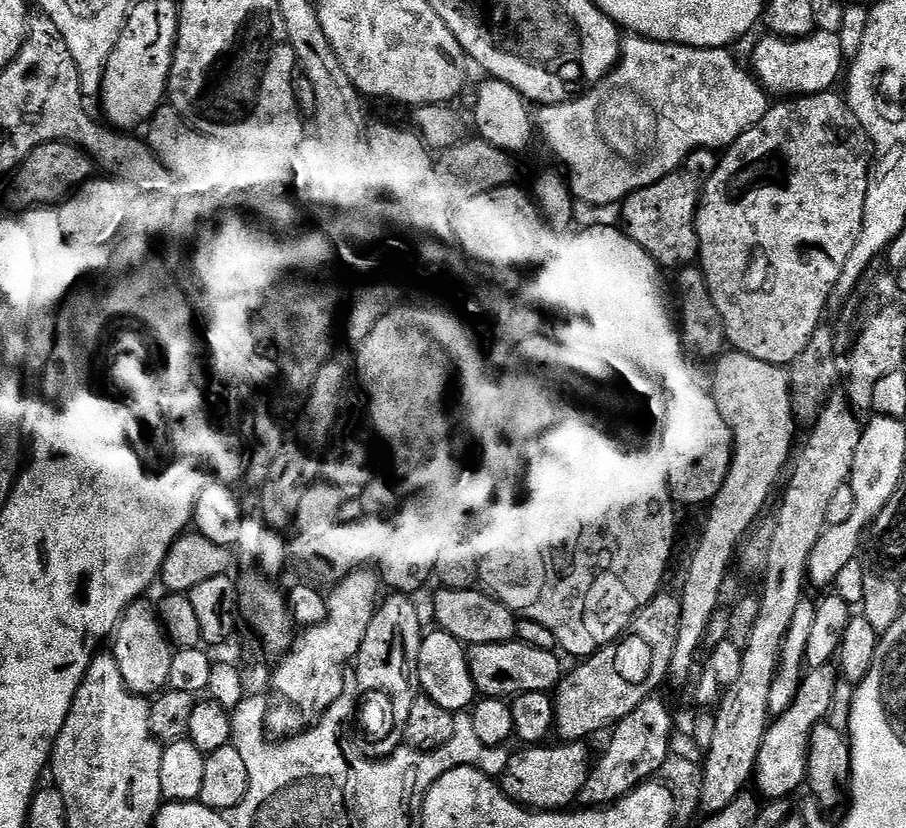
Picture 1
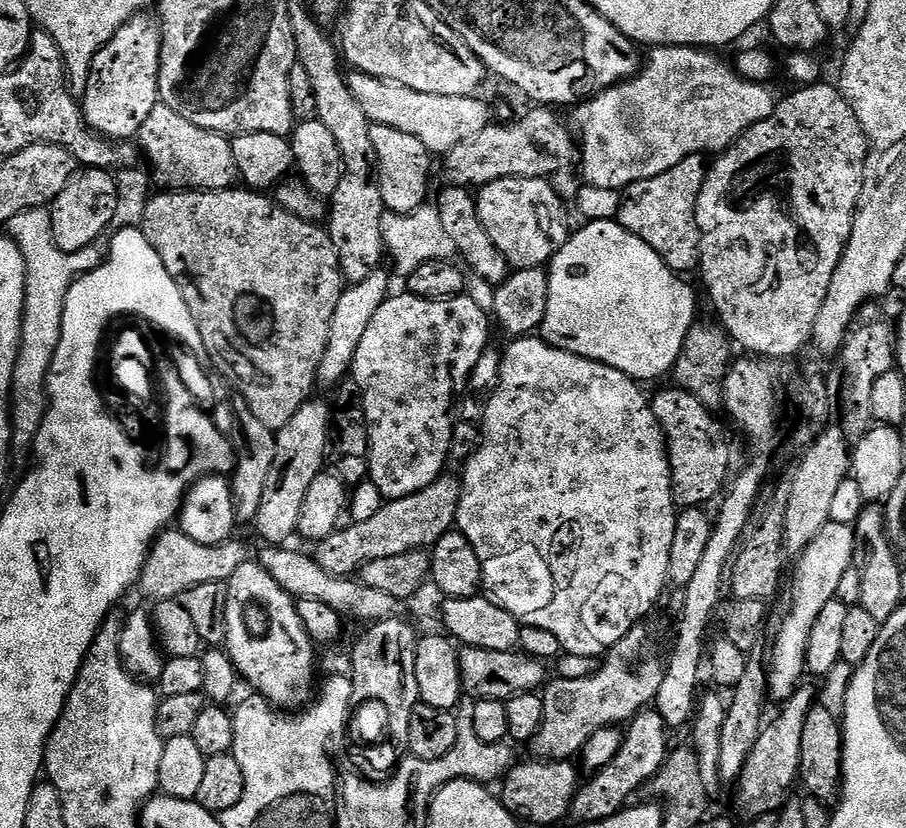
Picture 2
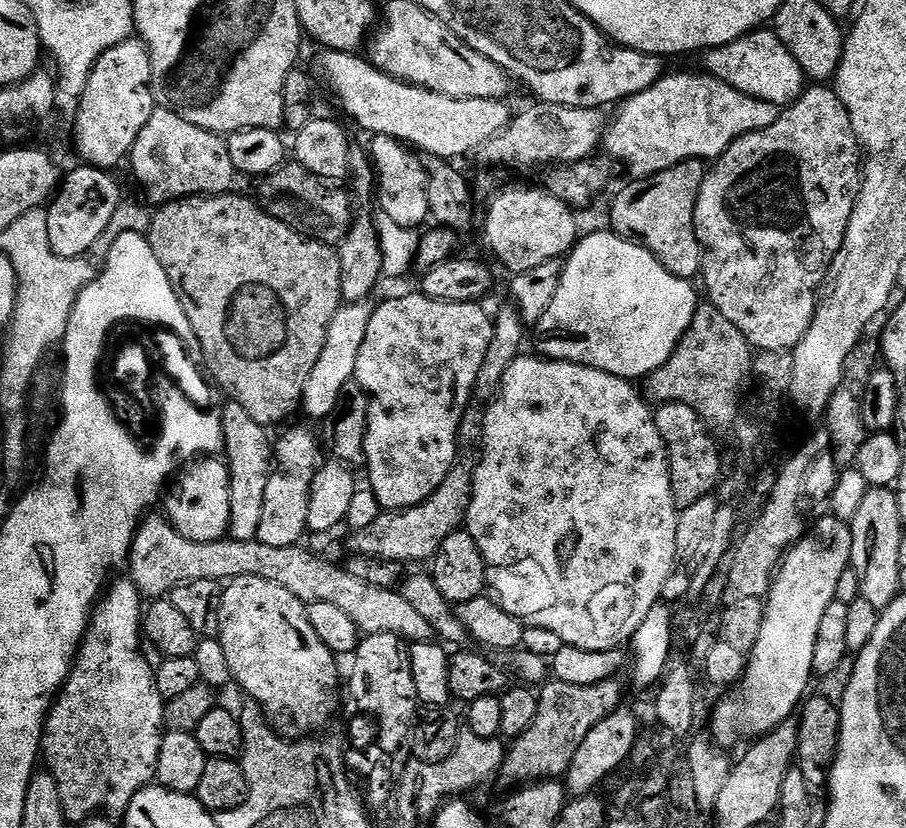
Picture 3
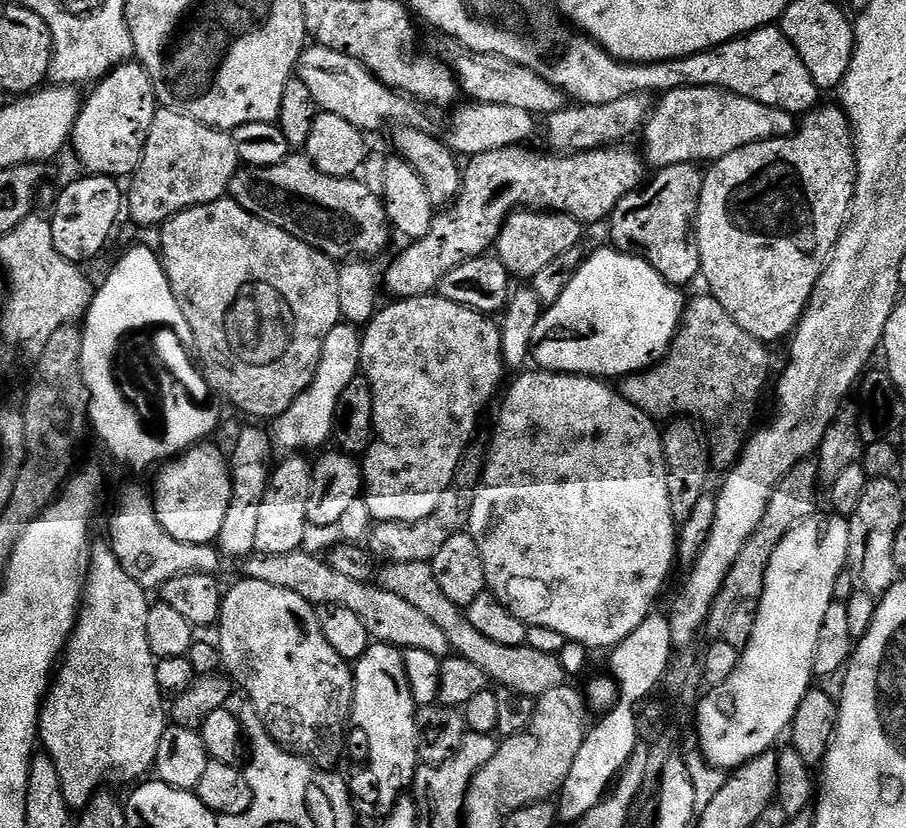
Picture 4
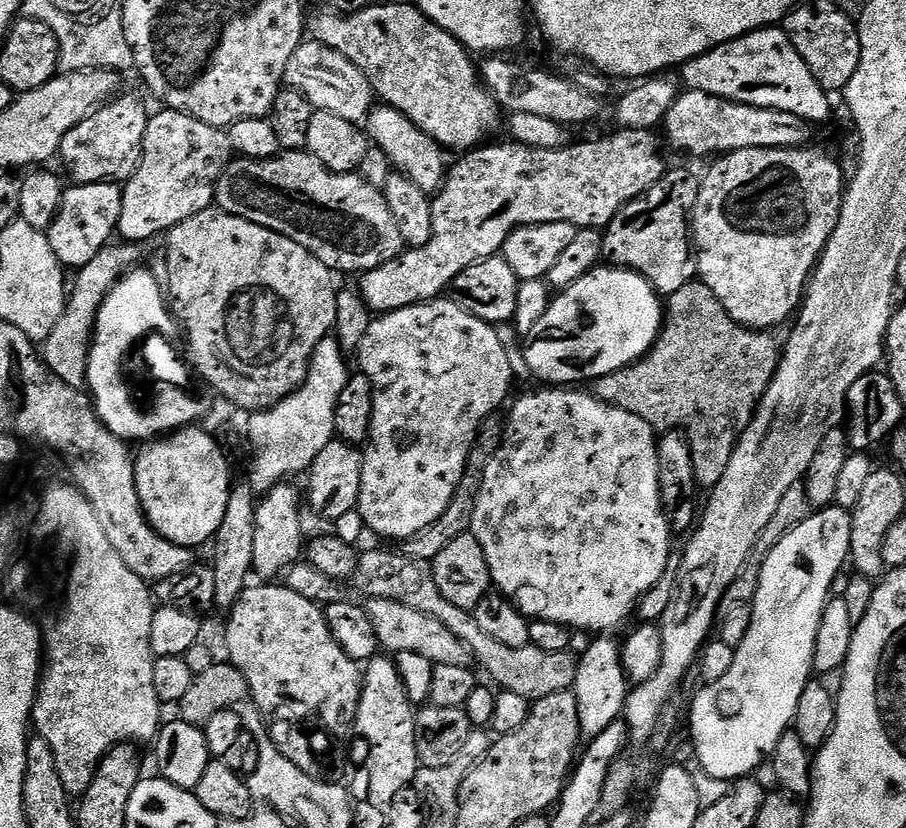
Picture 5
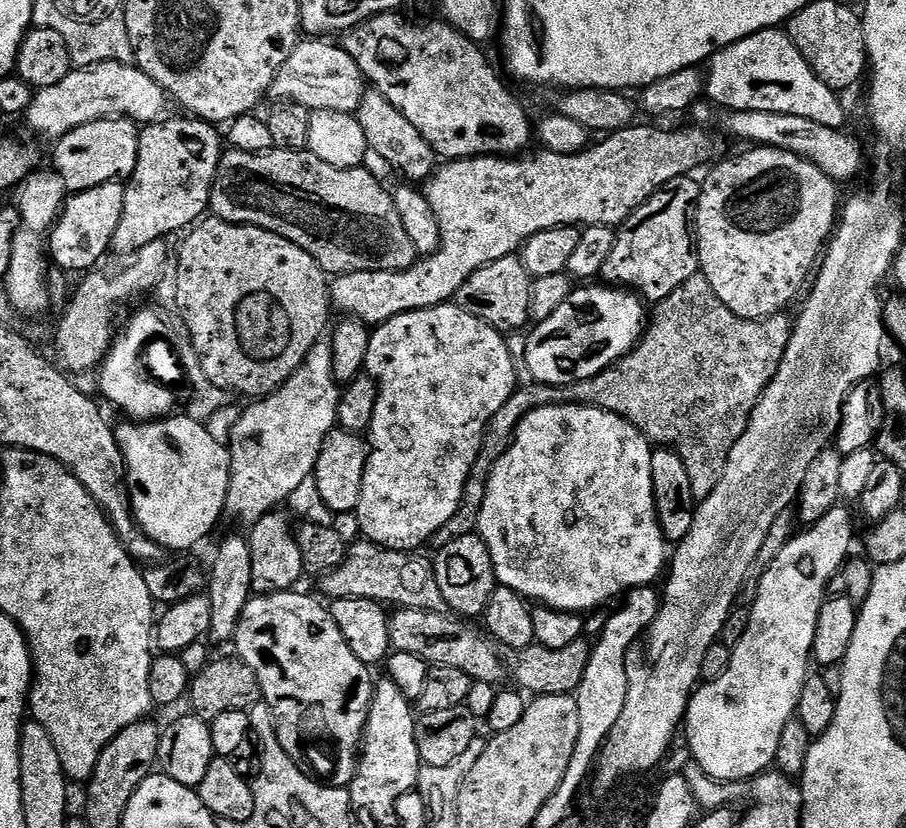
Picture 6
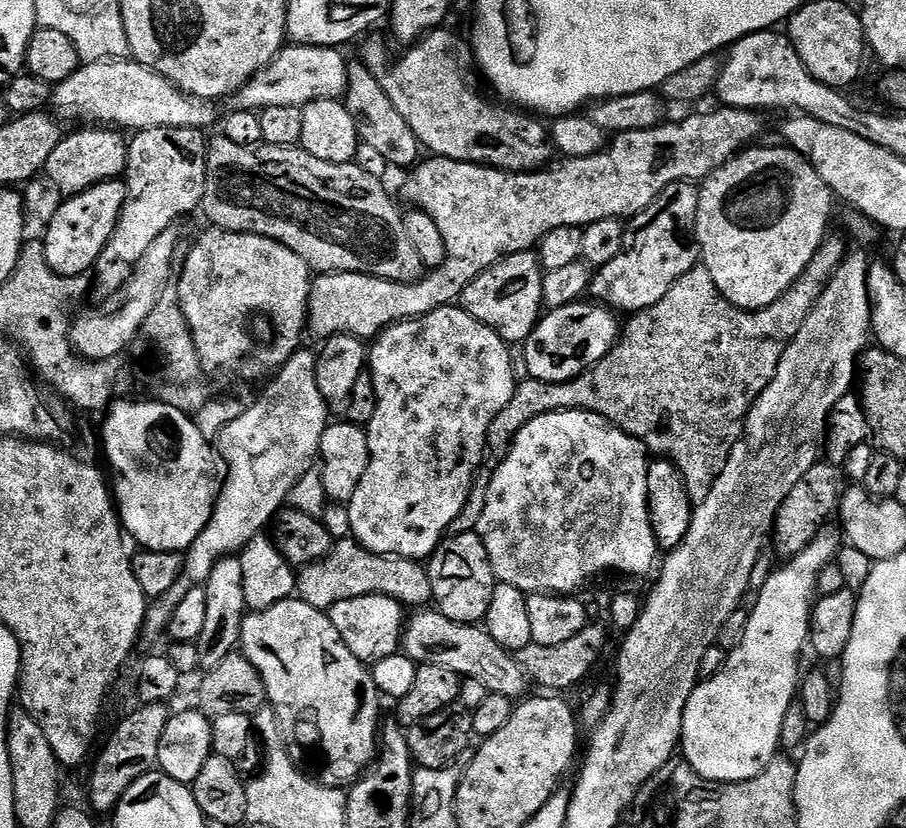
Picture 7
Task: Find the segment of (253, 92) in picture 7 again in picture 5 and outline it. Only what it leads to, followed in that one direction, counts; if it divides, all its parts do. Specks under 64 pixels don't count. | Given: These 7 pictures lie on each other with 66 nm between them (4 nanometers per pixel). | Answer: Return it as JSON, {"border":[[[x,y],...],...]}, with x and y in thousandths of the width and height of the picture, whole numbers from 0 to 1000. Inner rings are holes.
{"border":[[[332,51],[329,60],[325,60],[320,75],[316,75],[313,101],[336,115],[345,132],[363,134],[394,152],[405,146],[413,129],[413,112],[400,85],[377,65],[348,51]]]}

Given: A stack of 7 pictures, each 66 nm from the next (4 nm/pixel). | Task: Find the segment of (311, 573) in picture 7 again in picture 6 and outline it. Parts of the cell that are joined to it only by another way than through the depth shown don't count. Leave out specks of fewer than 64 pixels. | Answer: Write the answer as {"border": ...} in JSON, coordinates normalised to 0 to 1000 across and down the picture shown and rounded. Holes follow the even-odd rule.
{"border":[[[401,650],[384,658],[384,667],[380,670],[380,678],[372,684],[368,691],[352,697],[351,705],[355,714],[362,719],[363,726],[381,725],[391,722],[392,725],[413,725],[417,729],[432,732],[434,736],[456,734],[457,737],[470,737],[471,739],[496,738],[494,728],[488,722],[488,713],[483,713],[483,698],[479,693],[479,680],[472,676],[468,669],[459,667],[440,667],[429,662],[418,662],[416,657],[409,657],[407,652]]]}

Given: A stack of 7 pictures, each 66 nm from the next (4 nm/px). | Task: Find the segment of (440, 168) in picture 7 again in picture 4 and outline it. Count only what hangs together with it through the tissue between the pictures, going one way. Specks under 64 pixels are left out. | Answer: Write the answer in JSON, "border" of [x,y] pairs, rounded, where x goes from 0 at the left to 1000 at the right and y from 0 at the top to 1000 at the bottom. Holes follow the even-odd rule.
{"border":[[[672,176],[657,179],[650,184],[630,186],[604,186],[595,188],[592,184],[577,184],[577,178],[541,181],[520,190],[511,199],[508,215],[508,233],[503,243],[493,251],[482,255],[475,278],[464,290],[456,290],[450,301],[422,329],[422,343],[433,360],[451,362],[462,357],[480,354],[486,347],[488,336],[501,326],[501,321],[510,321],[510,316],[522,314],[524,309],[533,309],[546,296],[554,273],[561,262],[571,254],[604,254],[619,256],[639,266],[641,272],[658,271],[661,266],[670,267],[682,249],[684,240],[693,232],[701,232],[712,221],[711,203],[713,193],[705,182],[693,176]]]}

